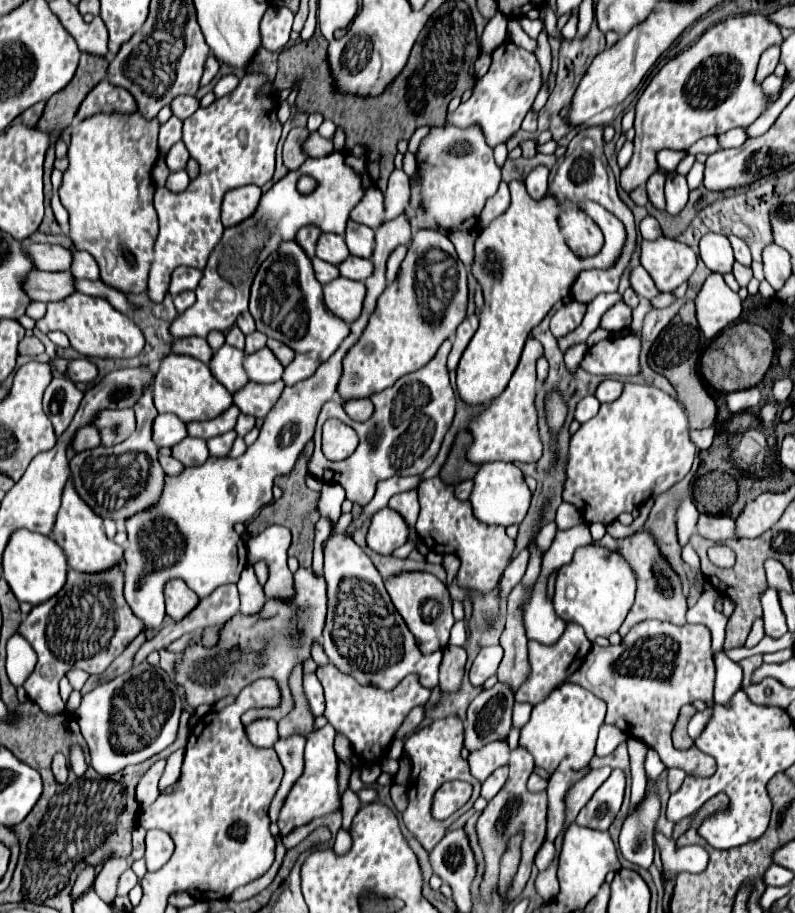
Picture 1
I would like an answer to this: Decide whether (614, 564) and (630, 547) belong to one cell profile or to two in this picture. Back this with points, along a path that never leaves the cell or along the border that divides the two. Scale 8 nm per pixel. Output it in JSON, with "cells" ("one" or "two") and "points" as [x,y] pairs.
{"cells":"two","points":[[596,542],[605,548],[609,548],[609,550],[619,552],[635,569],[637,585],[635,603],[632,605],[627,618],[625,618]]}

